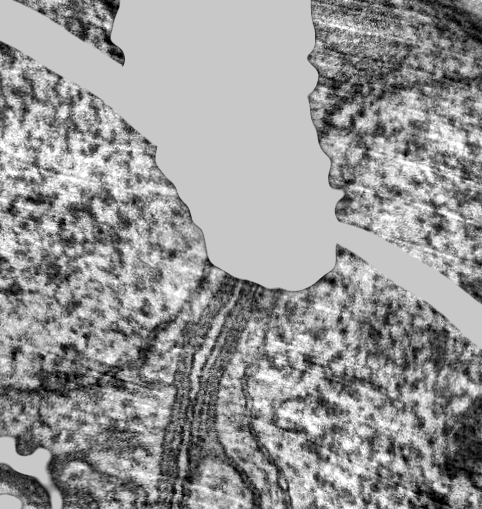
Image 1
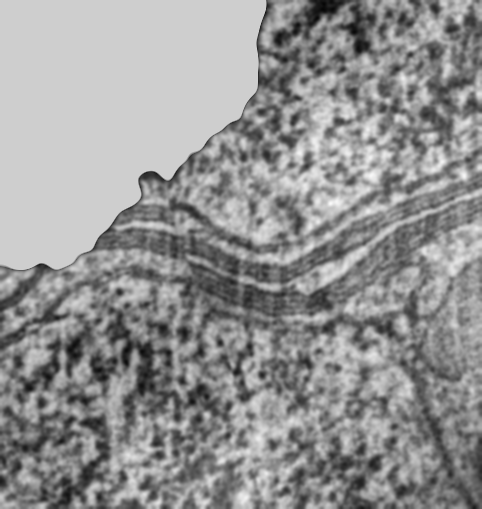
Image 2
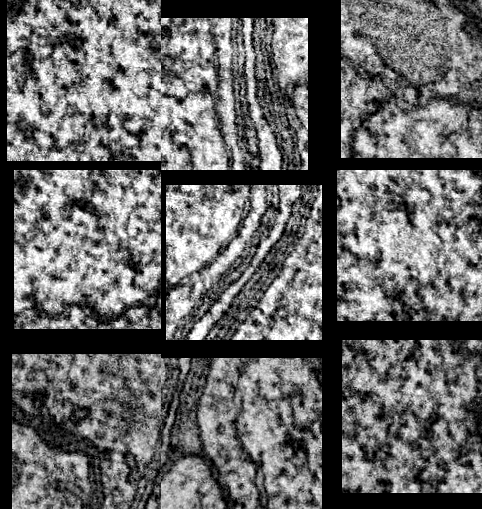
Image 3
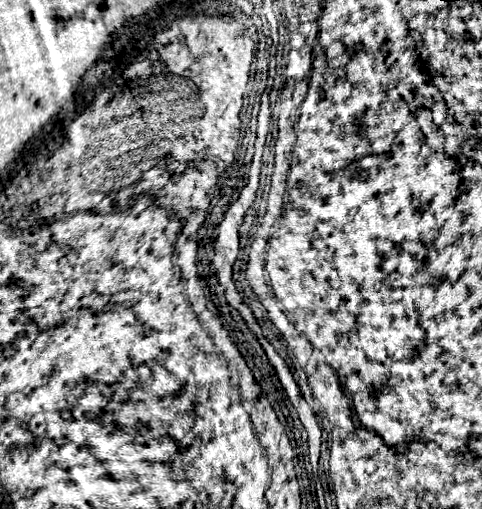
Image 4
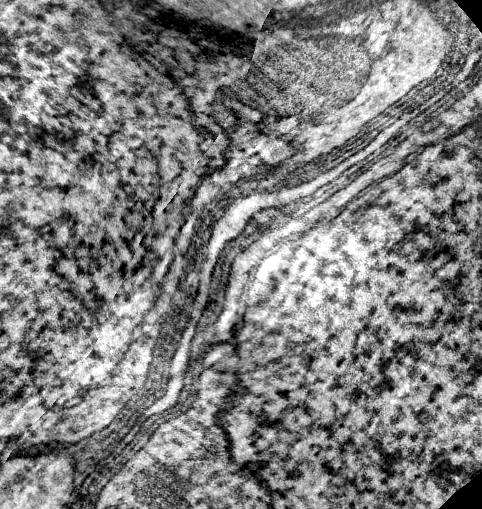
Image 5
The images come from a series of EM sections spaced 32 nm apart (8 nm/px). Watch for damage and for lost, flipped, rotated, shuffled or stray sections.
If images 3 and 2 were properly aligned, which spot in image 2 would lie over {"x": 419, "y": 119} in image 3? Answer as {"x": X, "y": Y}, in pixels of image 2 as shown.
{"x": 392, "y": 371}

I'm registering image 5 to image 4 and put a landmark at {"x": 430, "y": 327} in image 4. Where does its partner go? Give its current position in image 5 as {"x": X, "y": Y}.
{"x": 357, "y": 415}

